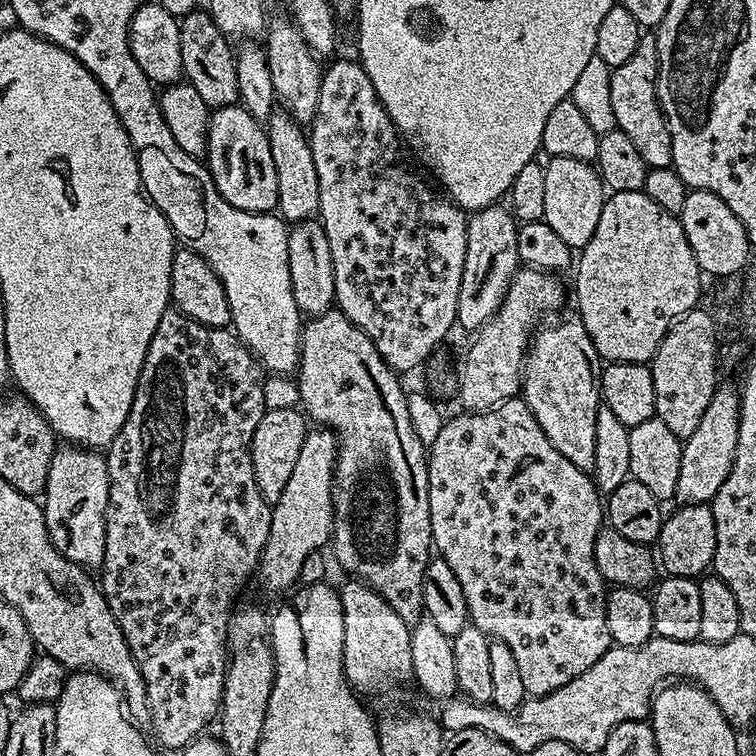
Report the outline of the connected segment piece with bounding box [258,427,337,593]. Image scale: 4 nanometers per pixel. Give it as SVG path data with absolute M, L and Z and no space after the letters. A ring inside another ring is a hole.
M317 427L309 431L298 453L298 463L286 482L286 490L282 490L282 498L272 505L270 534L258 565L258 576L264 579L265 586L272 592L287 593L300 579L302 562L331 541L336 445L336 436L327 428Z

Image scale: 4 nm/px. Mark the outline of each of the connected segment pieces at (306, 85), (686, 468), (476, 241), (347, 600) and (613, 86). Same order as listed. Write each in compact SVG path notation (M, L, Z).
M269 19L266 25L267 36L266 51L270 66L270 79L274 81L279 107L287 112L297 124L311 125L314 114L318 110L318 94L322 75L321 61L312 53L304 36L297 30L291 19Z
M721 383L702 414L702 422L682 444L682 466L678 466L678 486L674 497L677 505L708 504L722 490L722 482L732 469L734 454L738 446L738 426L740 425L740 394L737 385Z
M503 203L477 208L468 216L466 262L462 266L462 286L458 286L456 307L456 322L461 329L483 328L484 323L500 309L506 298L506 290L521 267L521 251L521 229L516 217Z
M355 578L345 579L344 585L339 585L340 602L342 604L342 662L344 676L357 693L384 692L395 684L412 680L412 663L410 662L410 634L412 629L409 621L403 620L388 602L368 584Z
M655 31L643 33L634 54L627 62L612 69L610 78L610 106L614 106L614 118L619 132L626 134L638 154L648 163L649 168L672 167L672 135L668 119L660 106L657 80L659 78L658 46Z

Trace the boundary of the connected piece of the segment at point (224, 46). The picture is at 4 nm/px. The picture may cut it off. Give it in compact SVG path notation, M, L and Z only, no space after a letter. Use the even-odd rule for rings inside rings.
M197 10L179 17L180 37L182 38L182 66L184 67L183 79L198 90L198 95L202 102L206 102L209 109L230 107L235 105L240 99L238 94L238 74L236 73L236 52L228 45L229 37L214 22L211 12L207 10Z

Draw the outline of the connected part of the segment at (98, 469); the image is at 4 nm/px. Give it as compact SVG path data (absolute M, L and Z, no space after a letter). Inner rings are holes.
M83 446L57 447L42 493L46 530L58 551L81 568L96 570L103 565L109 494L108 462L99 451Z

